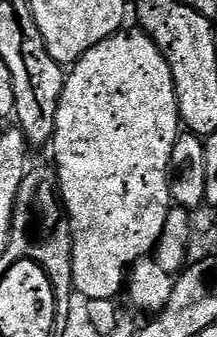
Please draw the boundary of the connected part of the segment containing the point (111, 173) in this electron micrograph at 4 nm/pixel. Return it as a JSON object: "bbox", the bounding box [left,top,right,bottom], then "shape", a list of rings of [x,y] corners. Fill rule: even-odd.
{"bbox":[50,31,182,301],"shape":[[[121,31],[110,40],[95,45],[87,55],[76,62],[74,68],[67,74],[64,82],[64,98],[60,101],[60,110],[56,120],[56,135],[50,142],[50,149],[56,152],[56,169],[60,172],[60,177],[58,176],[60,196],[64,209],[68,212],[68,229],[72,240],[72,285],[77,294],[86,296],[91,301],[119,298],[119,293],[122,293],[129,280],[132,267],[137,262],[145,260],[155,250],[168,222],[168,215],[174,208],[174,185],[171,180],[168,182],[168,168],[172,165],[172,152],[176,149],[176,140],[179,139],[180,133],[182,134],[182,122],[172,67],[164,57],[164,52],[147,33],[128,32]]]}

